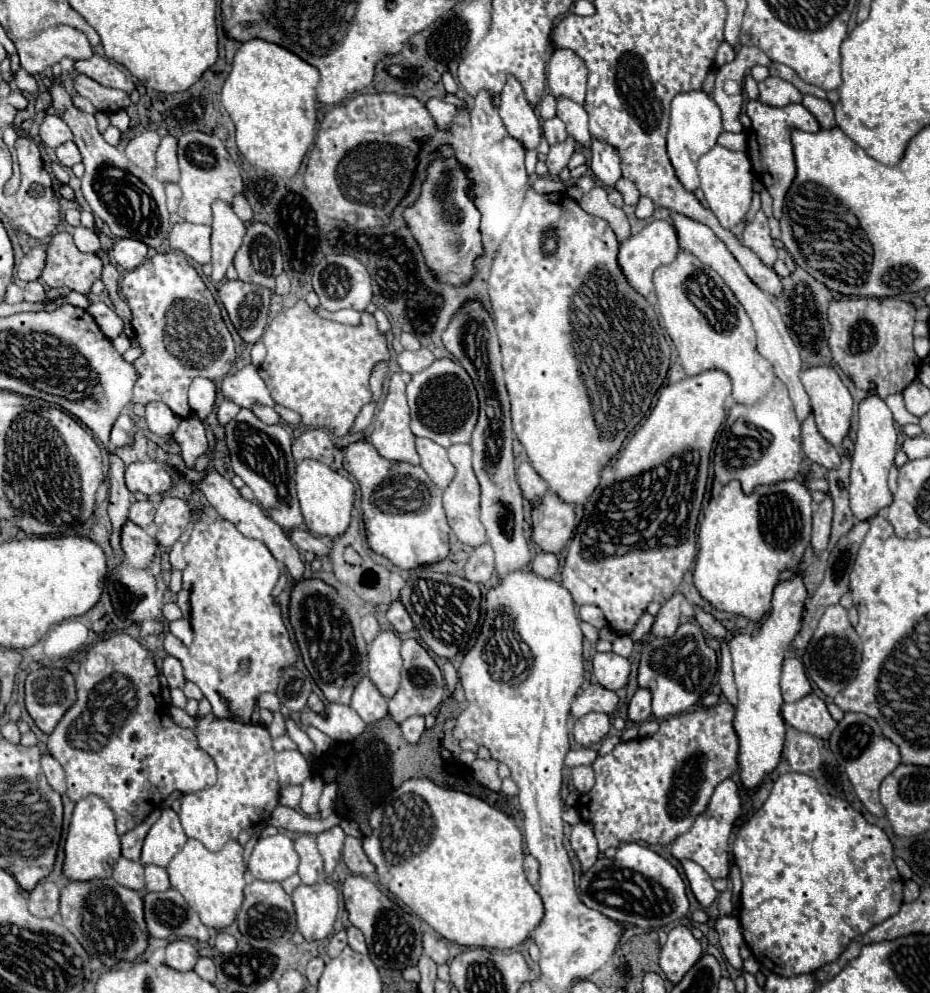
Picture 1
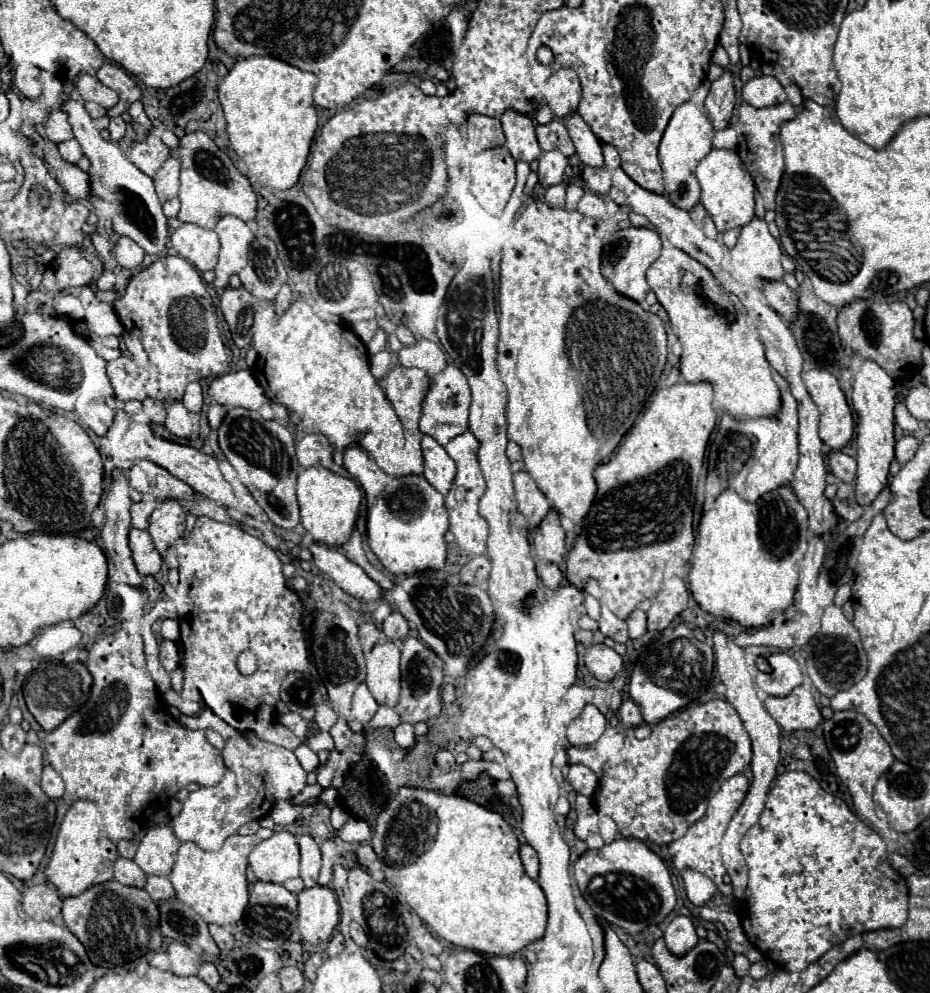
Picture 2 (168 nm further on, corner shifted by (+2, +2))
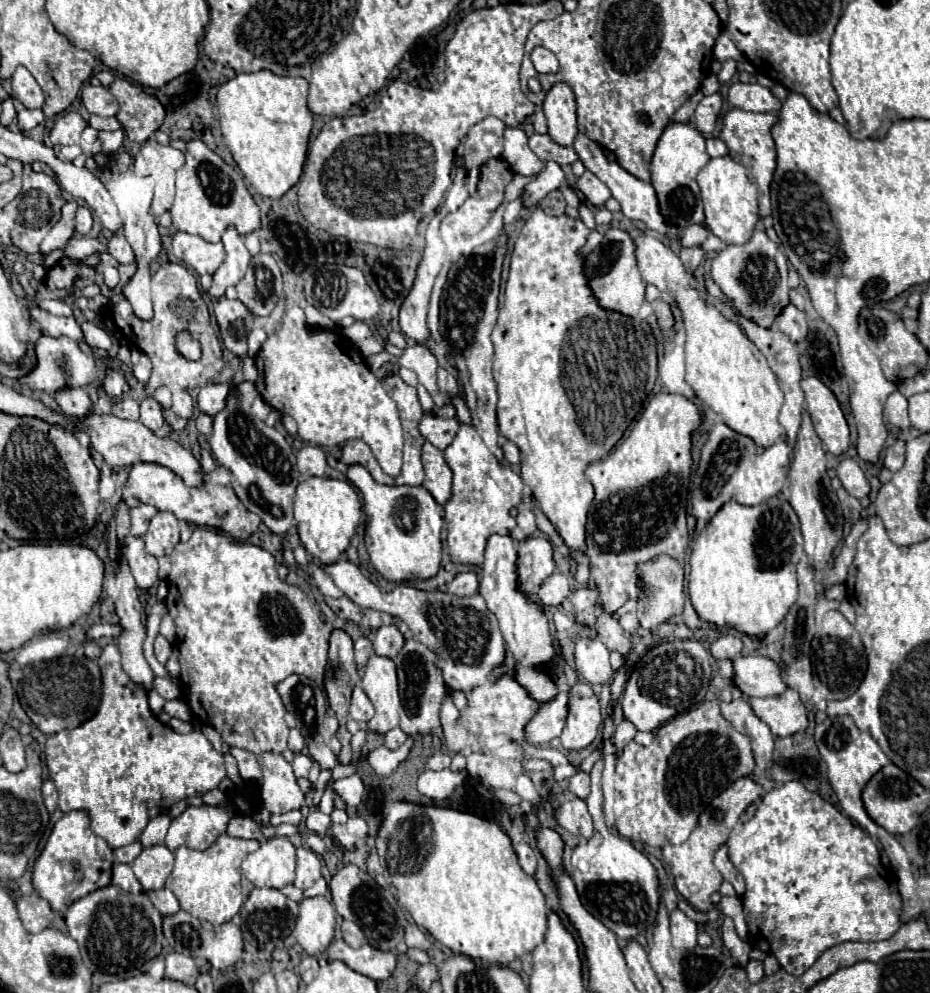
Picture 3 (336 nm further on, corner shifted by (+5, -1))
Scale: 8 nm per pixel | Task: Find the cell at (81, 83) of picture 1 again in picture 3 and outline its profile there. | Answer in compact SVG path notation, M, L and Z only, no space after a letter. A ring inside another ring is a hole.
M86 84L82 88L82 104L90 114L96 114L96 116L116 116L118 114L118 100L104 86Z

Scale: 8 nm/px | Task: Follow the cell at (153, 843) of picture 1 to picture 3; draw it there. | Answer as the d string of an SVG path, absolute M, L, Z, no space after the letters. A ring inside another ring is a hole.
M150 846L144 848L142 854L132 864L132 872L142 884L144 892L160 890L166 884L174 868L174 854L166 846Z

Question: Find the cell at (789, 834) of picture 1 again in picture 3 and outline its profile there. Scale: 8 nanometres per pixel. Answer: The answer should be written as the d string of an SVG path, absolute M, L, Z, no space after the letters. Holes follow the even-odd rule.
M786 782L774 790L770 790L764 800L758 804L756 808L756 814L752 816L752 826L750 828L750 822L744 824L742 828L736 828L734 834L728 838L726 846L728 846L728 858L730 862L734 864L734 868L742 874L744 882L746 882L746 894L744 894L744 912L746 912L746 922L748 922L748 930L750 930L750 944L754 948L760 948L764 950L766 954L772 954L778 958L780 966L788 972L788 974L794 974L794 976L800 976L804 974L814 962L816 958L840 944L840 942L880 942L880 940L888 940L892 934L896 934L896 930L902 926L900 924L900 910L902 910L902 898L900 896L892 896L890 892L890 886L894 893L898 893L897 880L895 877L889 878L890 884L887 880L887 872L891 872L889 868L885 868L880 872L880 854L878 854L878 848L876 844L872 842L872 838L868 834L864 834L864 830L860 830L858 826L852 824L850 818L846 818L840 810L836 810L830 802L822 800L816 792L810 792L806 790L800 782Z

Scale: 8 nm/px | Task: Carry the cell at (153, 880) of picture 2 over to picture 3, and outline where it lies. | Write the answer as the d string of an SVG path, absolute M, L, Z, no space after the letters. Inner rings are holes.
M160 888L160 890L154 890L154 892L148 892L148 898L160 910L162 916L176 914L180 910L180 904L178 904L178 900L176 900L176 896L172 894L170 888Z

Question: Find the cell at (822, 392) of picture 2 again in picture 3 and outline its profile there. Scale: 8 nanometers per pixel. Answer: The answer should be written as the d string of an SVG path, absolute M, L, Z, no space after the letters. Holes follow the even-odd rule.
M804 378L802 390L806 394L808 414L824 450L834 456L844 454L850 444L850 430L834 394L818 378Z

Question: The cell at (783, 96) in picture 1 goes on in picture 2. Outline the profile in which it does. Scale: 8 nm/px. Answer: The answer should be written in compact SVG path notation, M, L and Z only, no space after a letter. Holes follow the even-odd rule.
M773 75L753 77L743 87L743 97L745 97L745 101L749 101L755 107L767 107L767 105L789 101L785 87Z

